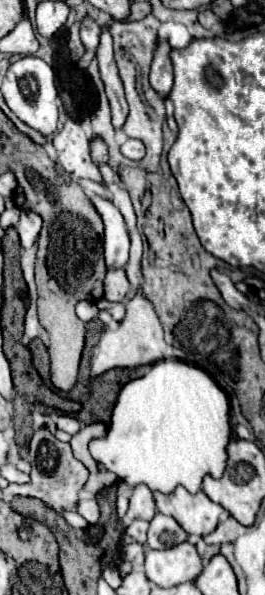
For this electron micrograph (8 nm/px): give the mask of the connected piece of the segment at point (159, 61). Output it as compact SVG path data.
M159 42L157 50L155 50L153 64L151 64L149 80L151 80L151 86L161 96L167 96L171 92L171 86L173 86L173 64L171 64L171 58L169 58L171 50L173 48L169 46L169 42Z

